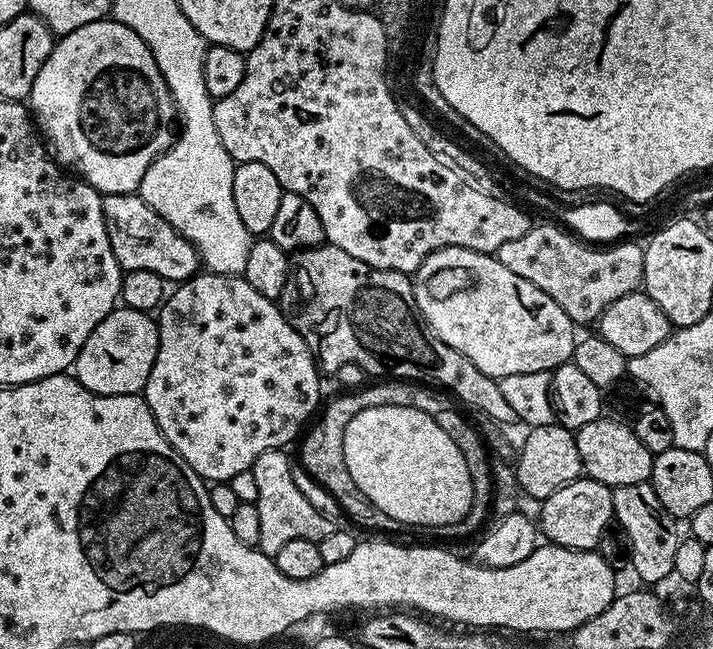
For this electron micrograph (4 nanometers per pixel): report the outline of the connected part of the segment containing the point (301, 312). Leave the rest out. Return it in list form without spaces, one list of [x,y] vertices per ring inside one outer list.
[[[325,242],[316,248],[304,248],[291,257],[288,281],[278,303],[290,326],[294,326],[298,334],[302,334],[306,346],[316,357],[317,365],[325,373],[328,371],[328,374],[335,374],[338,366],[353,364],[362,366],[369,377],[423,382],[440,390],[449,388],[462,403],[477,408],[480,416],[489,416],[491,420],[505,426],[517,423],[514,409],[506,402],[499,383],[493,377],[482,374],[482,370],[478,370],[478,366],[474,366],[474,362],[470,362],[466,354],[458,354],[454,346],[446,346],[442,338],[426,330],[414,299],[411,279],[405,273],[366,266],[366,262],[358,262],[358,258],[346,254],[346,250],[338,250],[338,246]]]

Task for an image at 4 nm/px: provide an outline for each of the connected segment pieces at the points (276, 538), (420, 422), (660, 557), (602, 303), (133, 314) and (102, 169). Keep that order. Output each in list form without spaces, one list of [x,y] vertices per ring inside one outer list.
[[[284,448],[266,450],[266,454],[258,454],[250,469],[254,474],[254,483],[258,485],[258,498],[255,502],[258,510],[258,538],[260,539],[258,547],[261,552],[273,558],[278,554],[278,550],[282,550],[282,545],[292,541],[293,538],[306,538],[319,542],[330,535],[334,529],[334,524],[331,524],[312,505],[311,498],[300,489],[286,453]]]
[[[373,403],[366,410],[354,414],[354,418],[350,418],[350,422],[344,427],[344,453],[346,454],[348,473],[354,478],[354,482],[362,490],[362,494],[366,494],[366,498],[370,498],[370,502],[374,502],[374,506],[378,506],[384,514],[390,514],[391,519],[418,528],[438,528],[443,530],[447,524],[464,523],[466,514],[470,514],[470,506],[474,498],[474,486],[470,478],[470,470],[466,470],[466,458],[462,458],[462,450],[458,450],[458,446],[454,446],[450,434],[446,434],[446,430],[442,430],[442,426],[437,422],[435,415],[422,410],[407,408],[406,406],[398,406],[397,404],[382,406]]]
[[[651,483],[635,484],[634,486],[618,486],[612,489],[614,520],[617,525],[628,535],[628,545],[632,547],[630,568],[636,571],[640,580],[645,580],[645,585],[656,586],[659,580],[673,575],[674,554],[678,550],[681,529],[676,529],[677,517],[672,516],[658,502],[658,494],[654,494]]]
[[[540,224],[529,227],[522,238],[514,238],[514,242],[502,242],[502,246],[494,253],[496,260],[506,266],[506,270],[518,274],[518,278],[526,278],[526,282],[534,282],[538,290],[550,294],[562,310],[571,318],[573,325],[588,324],[599,321],[602,313],[618,298],[637,291],[644,282],[644,250],[638,243],[616,242],[611,246],[593,246],[577,238],[571,231],[563,227],[555,228],[552,224]]]
[[[117,306],[86,338],[74,365],[74,375],[79,384],[94,394],[134,396],[143,393],[159,349],[157,321],[149,313]]]
[[[105,18],[103,20],[92,21],[89,24],[80,26],[72,33],[61,35],[52,45],[52,53],[46,58],[42,70],[38,70],[38,78],[34,78],[34,86],[30,97],[30,108],[34,113],[35,123],[42,133],[43,139],[50,145],[50,152],[53,157],[69,173],[75,174],[79,179],[85,180],[90,186],[94,186],[101,194],[113,196],[114,194],[135,193],[140,187],[142,178],[146,174],[148,167],[168,151],[174,139],[174,128],[172,124],[177,123],[177,111],[175,102],[172,99],[170,89],[167,88],[166,78],[162,76],[162,70],[158,68],[158,63],[154,60],[154,54],[147,48],[146,42],[142,40],[130,27],[122,22]]]

